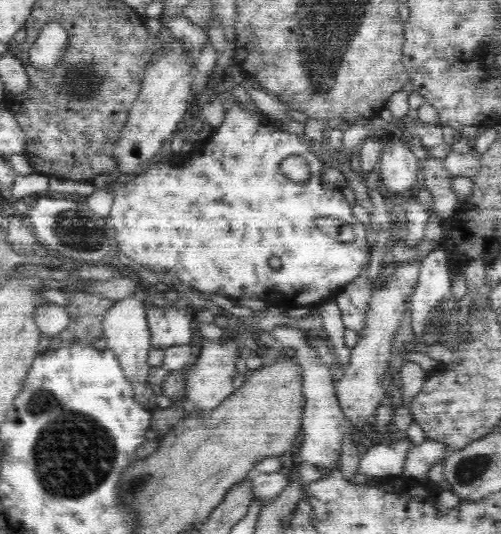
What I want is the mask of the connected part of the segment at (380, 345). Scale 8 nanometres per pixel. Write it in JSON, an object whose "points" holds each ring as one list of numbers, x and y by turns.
{"points":[[412,260,392,265,393,274,385,283,373,288,369,307,365,311,365,329,358,334,356,345,350,349,351,360,346,373,334,383,336,399,339,400,345,417,359,431,369,423,368,419,372,418,388,391,384,374,390,365,391,345,405,317,407,301,414,295,421,261]]}

